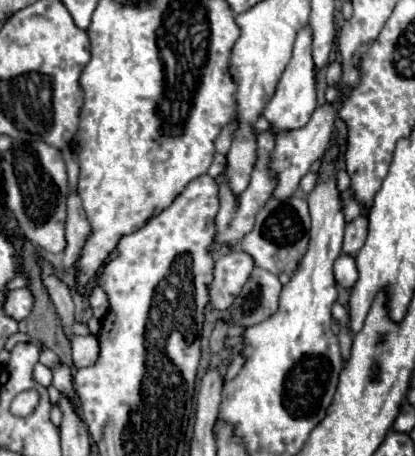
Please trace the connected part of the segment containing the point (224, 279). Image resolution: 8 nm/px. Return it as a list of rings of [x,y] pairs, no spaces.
[[[232,250],[214,262],[214,280],[208,286],[210,304],[216,310],[226,310],[232,306],[234,298],[240,294],[244,282],[250,278],[254,260],[242,252]]]

